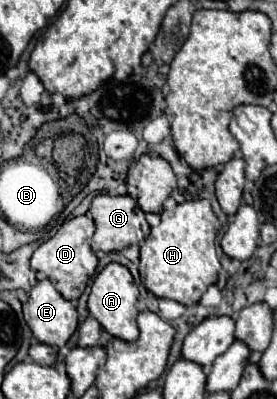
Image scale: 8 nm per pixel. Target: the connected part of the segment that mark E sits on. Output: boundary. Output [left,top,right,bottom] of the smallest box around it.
[22,279,77,347]

